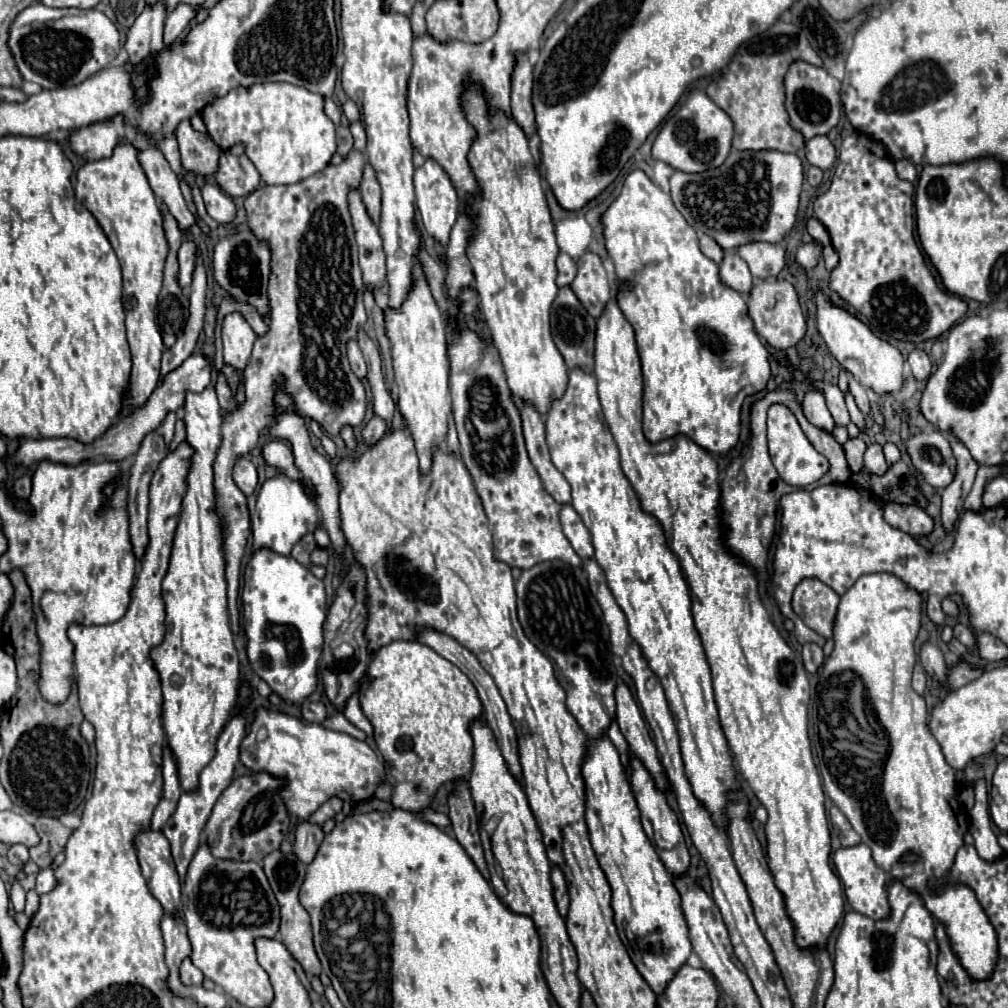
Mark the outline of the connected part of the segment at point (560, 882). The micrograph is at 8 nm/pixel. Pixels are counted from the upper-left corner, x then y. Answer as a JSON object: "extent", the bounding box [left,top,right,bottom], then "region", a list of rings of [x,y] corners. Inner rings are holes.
{"extent":[552,865,570,917],"region":[[[558,865],[552,867],[552,885],[554,885],[554,899],[556,899],[556,907],[560,911],[562,917],[566,917],[568,913],[568,903],[570,903],[570,897],[568,897],[568,885],[566,885],[566,879],[564,879],[564,873]]]}

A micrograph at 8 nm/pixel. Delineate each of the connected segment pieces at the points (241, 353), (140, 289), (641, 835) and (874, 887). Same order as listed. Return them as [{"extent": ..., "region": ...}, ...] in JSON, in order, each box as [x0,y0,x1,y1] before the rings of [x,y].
[{"extent":[222,313,256,369],"region":[[[228,313],[222,321],[222,343],[224,343],[224,361],[234,365],[236,369],[244,369],[248,365],[252,345],[256,341],[256,333],[248,325],[248,321],[238,313]]]},{"extent":[76,141,168,411],"region":[[[122,141],[116,145],[112,157],[88,161],[76,173],[76,199],[98,219],[106,237],[110,239],[124,277],[124,311],[128,343],[132,351],[132,377],[130,397],[126,399],[126,411],[144,405],[160,379],[162,336],[156,321],[158,293],[162,287],[164,261],[168,257],[168,241],[164,235],[164,217],[158,201],[148,185],[144,169],[138,161],[138,149]]]},{"extent":[582,735,692,995],"region":[[[606,735],[588,743],[582,777],[586,781],[586,823],[590,841],[612,887],[612,909],[620,939],[640,975],[652,991],[660,995],[692,953],[680,893],[642,829],[640,811],[628,777],[616,747]]]},{"extent":[832,843,888,919],"region":[[[858,843],[858,845],[852,845],[852,847],[840,847],[840,849],[834,851],[832,859],[834,859],[836,873],[840,869],[840,877],[842,877],[842,883],[844,883],[844,895],[846,895],[850,907],[854,911],[862,913],[862,915],[872,917],[872,919],[884,919],[888,915],[888,901],[886,901],[888,873],[884,873],[884,869],[880,869],[874,863],[868,845]]]}]

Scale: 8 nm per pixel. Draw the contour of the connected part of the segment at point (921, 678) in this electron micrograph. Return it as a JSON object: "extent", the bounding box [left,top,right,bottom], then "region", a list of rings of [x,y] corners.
{"extent":[912,663,926,693],"region":[[[916,663],[916,667],[914,667],[914,675],[912,675],[912,689],[916,691],[916,693],[924,693],[924,689],[926,689],[926,673],[924,673],[924,669],[920,667],[920,663]]]}

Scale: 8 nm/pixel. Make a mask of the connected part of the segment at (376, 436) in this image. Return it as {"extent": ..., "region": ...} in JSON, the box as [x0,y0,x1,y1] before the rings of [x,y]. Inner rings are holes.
{"extent":[362,415,388,445],"region":[[[374,415],[374,417],[368,421],[368,425],[362,429],[362,437],[364,437],[364,441],[370,443],[370,445],[374,445],[376,441],[380,441],[386,433],[388,433],[386,421],[384,421],[382,417],[376,417],[376,415]]]}

